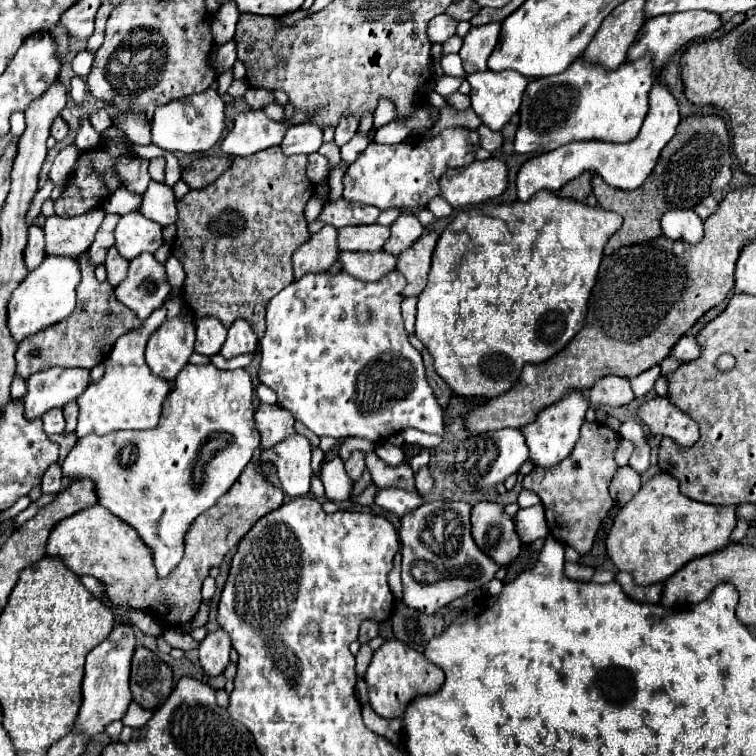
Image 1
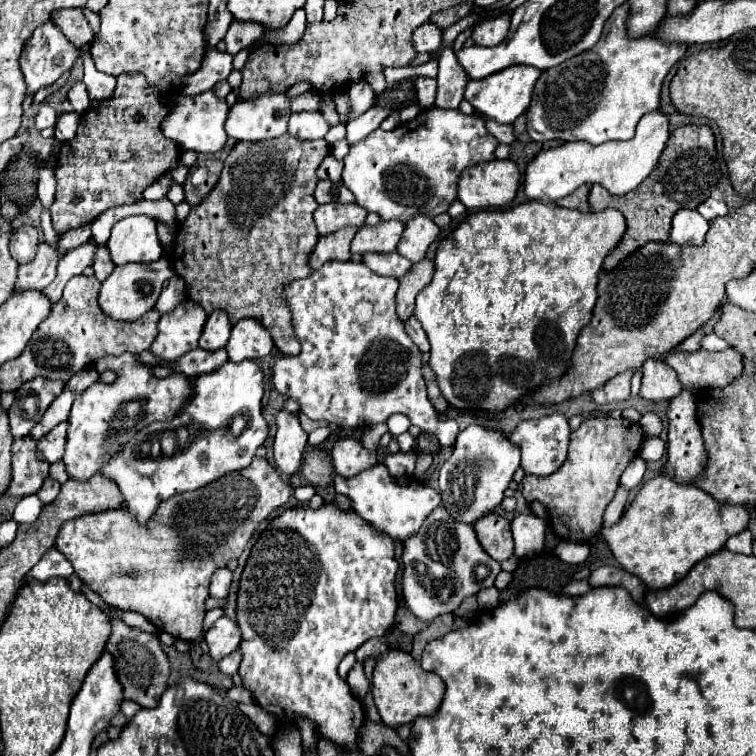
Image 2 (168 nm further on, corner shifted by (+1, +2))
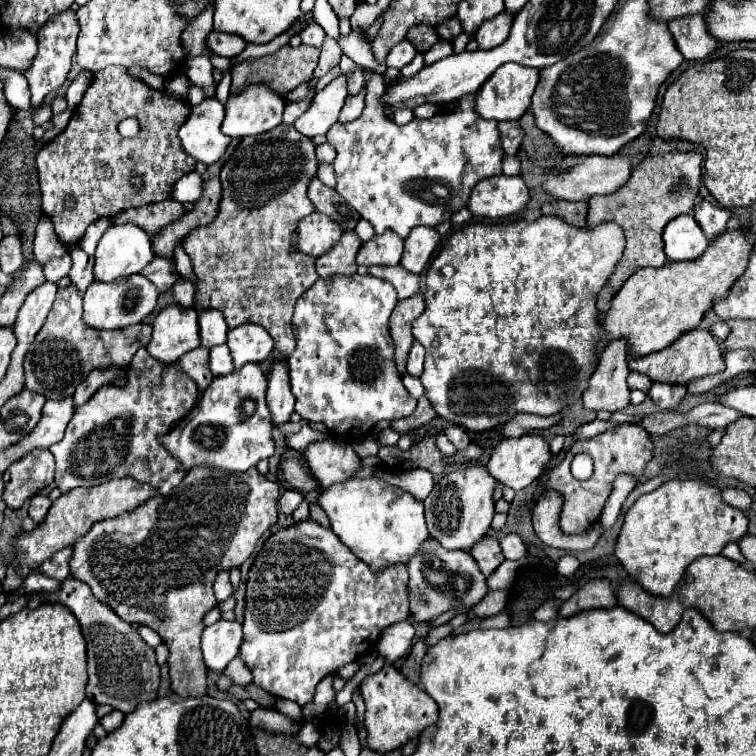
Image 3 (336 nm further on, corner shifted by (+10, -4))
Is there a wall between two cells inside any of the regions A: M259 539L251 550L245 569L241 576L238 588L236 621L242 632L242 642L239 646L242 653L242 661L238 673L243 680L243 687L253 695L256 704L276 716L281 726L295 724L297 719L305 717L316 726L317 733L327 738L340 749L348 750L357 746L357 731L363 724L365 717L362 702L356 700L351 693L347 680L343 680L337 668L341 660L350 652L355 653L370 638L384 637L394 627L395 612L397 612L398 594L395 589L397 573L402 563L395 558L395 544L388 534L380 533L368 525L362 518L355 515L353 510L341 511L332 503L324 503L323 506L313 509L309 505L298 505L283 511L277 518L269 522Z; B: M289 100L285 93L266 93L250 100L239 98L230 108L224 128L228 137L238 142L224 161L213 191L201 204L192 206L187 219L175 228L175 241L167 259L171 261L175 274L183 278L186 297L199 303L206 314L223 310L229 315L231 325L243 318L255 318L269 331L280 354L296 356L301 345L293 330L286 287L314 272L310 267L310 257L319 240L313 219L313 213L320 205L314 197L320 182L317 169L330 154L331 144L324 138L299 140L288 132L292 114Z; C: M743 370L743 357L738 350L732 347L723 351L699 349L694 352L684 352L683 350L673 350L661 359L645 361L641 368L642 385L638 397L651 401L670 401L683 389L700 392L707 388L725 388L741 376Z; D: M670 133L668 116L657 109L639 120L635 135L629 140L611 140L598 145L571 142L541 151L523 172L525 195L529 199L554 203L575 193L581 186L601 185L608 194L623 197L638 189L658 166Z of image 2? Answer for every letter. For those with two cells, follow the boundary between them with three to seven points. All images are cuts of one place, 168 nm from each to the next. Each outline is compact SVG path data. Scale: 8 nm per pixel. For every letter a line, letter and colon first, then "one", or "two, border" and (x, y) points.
A: one
B: two, border (287, 132), (284, 131), (274, 138), (259, 141), (238, 141)
C: two, border (659, 359), (674, 371), (676, 378), (684, 388)
D: one

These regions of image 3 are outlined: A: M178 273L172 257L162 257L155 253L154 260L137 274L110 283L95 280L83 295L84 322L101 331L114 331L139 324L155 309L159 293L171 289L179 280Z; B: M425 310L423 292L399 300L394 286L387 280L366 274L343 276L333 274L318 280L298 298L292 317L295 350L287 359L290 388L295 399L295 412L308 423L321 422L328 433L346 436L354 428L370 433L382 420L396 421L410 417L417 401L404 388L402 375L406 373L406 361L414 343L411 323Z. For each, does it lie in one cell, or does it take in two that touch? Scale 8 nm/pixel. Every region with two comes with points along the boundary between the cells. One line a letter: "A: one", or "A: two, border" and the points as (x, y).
A: two, border (138, 273), (141, 273), (158, 293)
B: two, border (399, 300), (389, 315), (388, 326), (393, 342), (397, 371), (401, 375)

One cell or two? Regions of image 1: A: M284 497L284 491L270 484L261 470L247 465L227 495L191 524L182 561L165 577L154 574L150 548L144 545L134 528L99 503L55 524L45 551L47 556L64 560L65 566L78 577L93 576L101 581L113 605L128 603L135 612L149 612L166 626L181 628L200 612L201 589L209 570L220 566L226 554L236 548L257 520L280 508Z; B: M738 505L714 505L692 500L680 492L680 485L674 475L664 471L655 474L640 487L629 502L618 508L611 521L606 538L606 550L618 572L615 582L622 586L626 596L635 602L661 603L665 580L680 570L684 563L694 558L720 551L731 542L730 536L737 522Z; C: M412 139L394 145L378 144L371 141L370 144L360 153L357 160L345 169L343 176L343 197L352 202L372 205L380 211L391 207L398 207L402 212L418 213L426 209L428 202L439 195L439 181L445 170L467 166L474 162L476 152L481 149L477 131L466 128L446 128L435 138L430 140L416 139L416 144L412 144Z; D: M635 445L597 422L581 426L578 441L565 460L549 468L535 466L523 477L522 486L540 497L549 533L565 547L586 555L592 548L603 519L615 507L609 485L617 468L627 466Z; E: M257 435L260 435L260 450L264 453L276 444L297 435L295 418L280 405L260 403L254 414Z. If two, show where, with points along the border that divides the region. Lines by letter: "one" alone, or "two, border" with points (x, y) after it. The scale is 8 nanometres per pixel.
A: one
B: two, border (618, 571), (626, 571), (640, 585), (648, 585), (660, 581), (664, 583)
C: one
D: two, border (621, 438), (613, 452), (613, 459), (618, 467)
E: one

